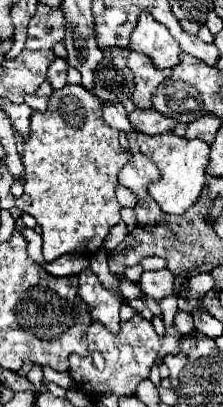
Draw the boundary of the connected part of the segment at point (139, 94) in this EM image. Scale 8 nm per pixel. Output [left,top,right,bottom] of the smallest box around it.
[127,50,169,108]

